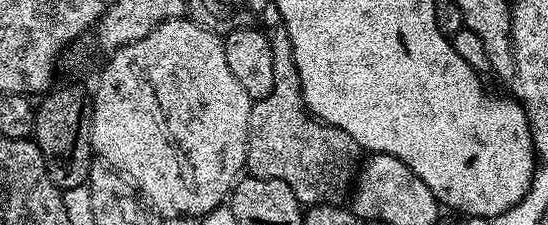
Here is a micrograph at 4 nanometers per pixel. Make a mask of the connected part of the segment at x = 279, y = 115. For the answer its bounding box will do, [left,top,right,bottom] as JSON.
[245,26,360,206]

